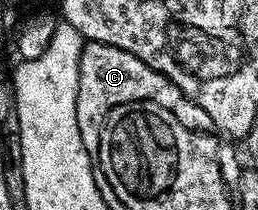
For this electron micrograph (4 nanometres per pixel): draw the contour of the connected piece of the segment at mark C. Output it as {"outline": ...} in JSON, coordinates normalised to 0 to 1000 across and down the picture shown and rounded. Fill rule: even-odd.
{"outline":[[[337,195],[322,219],[314,281],[306,286],[298,605],[314,624],[314,681],[329,681],[329,719],[349,748],[368,729],[376,624],[384,624],[384,586],[391,586],[391,557],[399,557],[407,519],[438,490],[484,481],[484,471],[601,481],[609,500],[632,510],[640,538],[655,538],[709,605],[771,614],[810,662],[833,662],[833,690],[849,710],[864,700],[864,805],[872,805],[880,862],[895,862],[903,881],[926,881],[934,800],[926,805],[926,767],[911,752],[907,686],[853,633],[845,605],[826,586],[826,567],[810,567],[795,524],[752,500],[655,371],[593,338],[593,319],[547,300],[547,281],[500,262],[500,243],[469,243],[453,224],[411,214],[388,195]]]}

